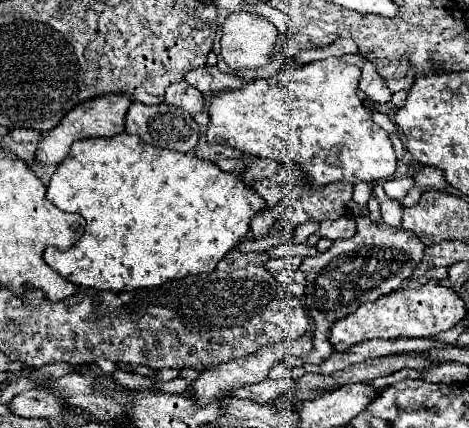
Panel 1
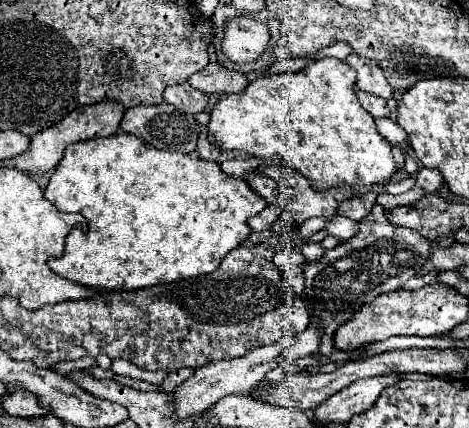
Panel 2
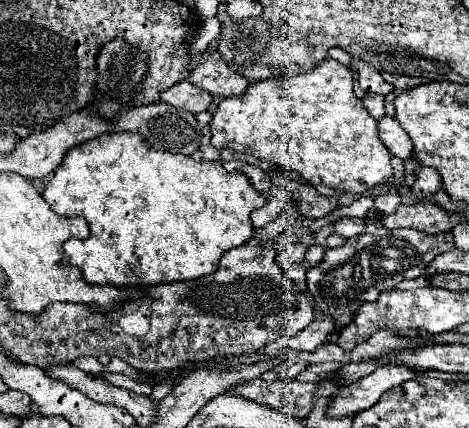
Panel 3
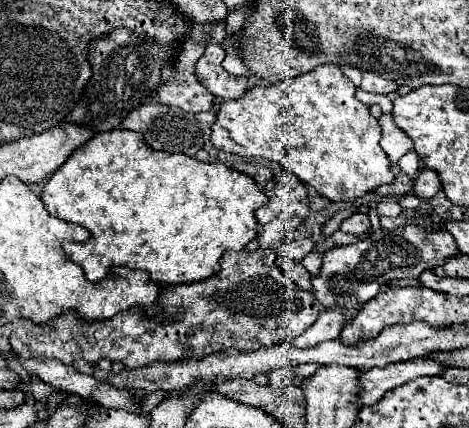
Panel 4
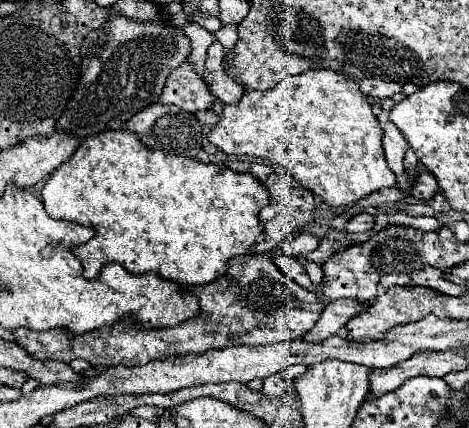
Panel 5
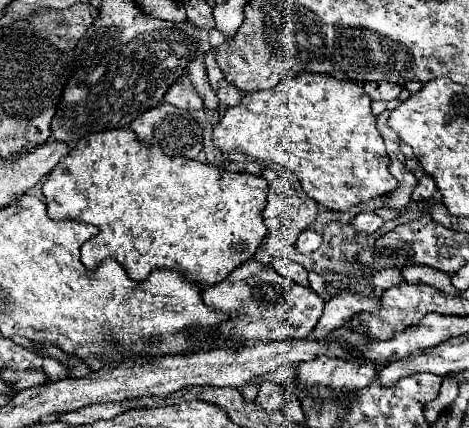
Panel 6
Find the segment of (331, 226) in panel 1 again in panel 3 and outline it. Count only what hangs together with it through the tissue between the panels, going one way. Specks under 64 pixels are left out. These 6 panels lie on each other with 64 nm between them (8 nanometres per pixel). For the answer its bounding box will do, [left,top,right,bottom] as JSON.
[334,218,364,238]

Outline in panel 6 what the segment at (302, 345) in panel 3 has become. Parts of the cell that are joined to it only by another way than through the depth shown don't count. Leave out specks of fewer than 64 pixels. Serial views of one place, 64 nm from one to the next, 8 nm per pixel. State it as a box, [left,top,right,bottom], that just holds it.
[310,292,380,340]

